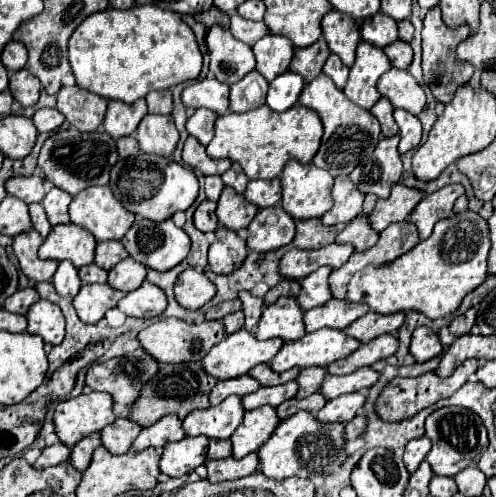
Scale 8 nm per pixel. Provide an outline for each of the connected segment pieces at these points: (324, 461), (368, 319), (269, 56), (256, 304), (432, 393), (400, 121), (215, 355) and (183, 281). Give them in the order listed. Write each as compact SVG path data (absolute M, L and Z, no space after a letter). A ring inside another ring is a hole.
M299 411L293 417L281 421L271 433L269 441L257 451L261 473L269 479L285 477L313 477L313 475L331 475L347 459L343 453L343 423L319 423L311 413Z
M369 311L367 315L363 315L361 319L353 321L345 333L353 339L357 339L359 343L369 343L371 339L391 333L395 335L397 329L403 325L405 315L403 313L393 313L393 315L381 315L381 313L373 313Z
M265 35L253 45L253 53L257 59L257 71L267 79L273 81L277 75L289 69L293 57L293 43L281 35Z
M241 291L239 295L239 301L241 301L241 309L243 309L243 315L245 315L245 329L249 329L251 333L255 331L259 319L261 319L261 313L263 313L263 301L253 297L249 291Z
M467 359L465 363L461 363L455 373L447 379L441 379L437 377L435 373L425 373L421 377L395 377L391 383L385 385L385 389L379 393L377 397L377 403L375 403L375 413L379 415L381 421L389 421L389 423L397 423L397 421L403 421L403 419L409 419L413 417L415 413L419 413L421 409L425 407L431 407L435 405L439 399L445 399L445 397L451 397L475 371L477 371L477 361L475 359Z
M405 109L395 111L395 121L399 125L399 135L401 135L399 153L407 153L415 149L421 141L421 121L415 115L405 113Z
M241 329L219 341L203 359L201 365L205 373L215 379L235 379L245 375L251 367L259 363L269 363L281 349L281 339L259 341L249 331Z
M185 269L175 283L175 299L185 309L201 309L213 295L215 285L197 269Z

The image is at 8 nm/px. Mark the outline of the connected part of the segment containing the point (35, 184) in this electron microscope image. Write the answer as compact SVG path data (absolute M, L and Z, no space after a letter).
M29 175L29 177L11 177L5 183L5 189L11 197L17 197L21 201L25 201L27 205L31 203L41 203L45 197L43 191L43 179Z

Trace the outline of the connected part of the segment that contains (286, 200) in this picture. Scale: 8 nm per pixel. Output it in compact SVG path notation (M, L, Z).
M289 161L281 173L281 185L281 205L293 219L323 217L333 205L333 177L313 163L303 165L299 161Z

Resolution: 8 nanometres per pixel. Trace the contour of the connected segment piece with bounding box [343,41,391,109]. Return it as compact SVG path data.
M361 41L357 47L357 59L355 65L351 67L347 85L345 85L345 95L359 107L371 109L379 101L379 91L377 91L377 81L383 73L391 69L391 63L387 55L383 53L381 47L375 47L371 43Z

